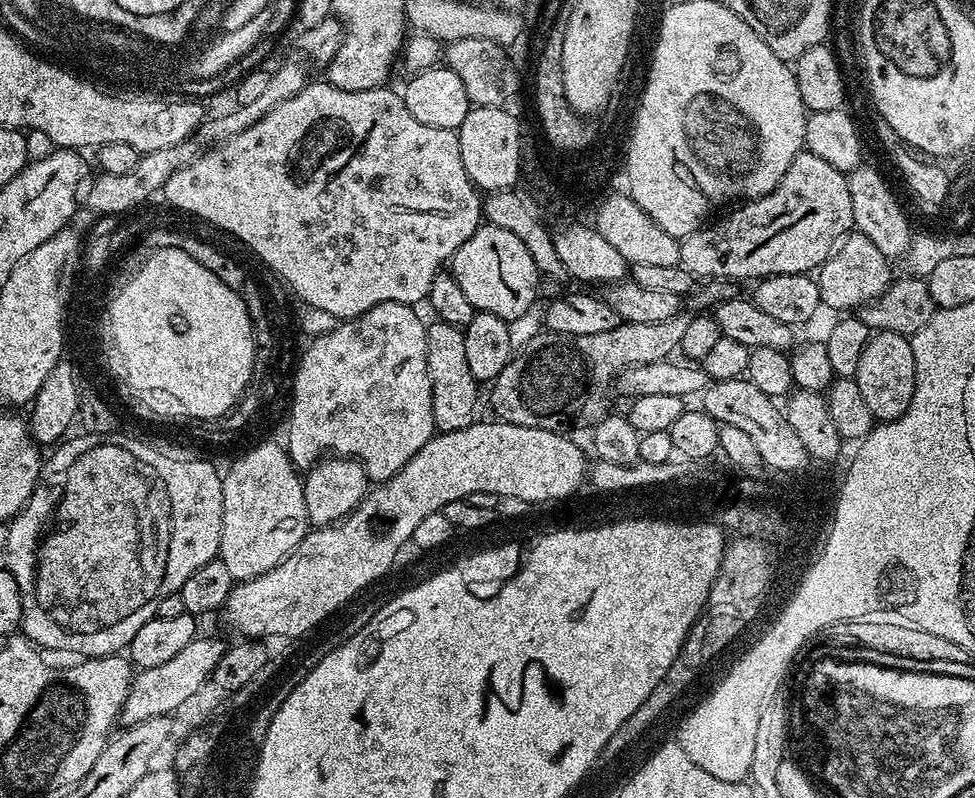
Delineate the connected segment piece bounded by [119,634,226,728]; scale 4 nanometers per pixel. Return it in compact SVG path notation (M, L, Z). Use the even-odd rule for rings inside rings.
M197 635L175 658L162 666L150 666L139 669L132 677L132 685L126 694L126 702L120 707L119 723L124 728L133 728L135 724L146 722L159 716L171 717L191 696L200 692L200 687L211 681L214 666L222 658L225 641L215 640L212 636Z

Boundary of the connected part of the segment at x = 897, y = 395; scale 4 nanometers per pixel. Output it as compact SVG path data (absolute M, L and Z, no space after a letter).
M877 331L869 335L866 350L862 350L862 359L858 361L855 377L858 390L862 390L862 399L870 406L870 414L880 422L897 420L910 406L914 398L916 367L914 350L909 337L899 336L896 332Z

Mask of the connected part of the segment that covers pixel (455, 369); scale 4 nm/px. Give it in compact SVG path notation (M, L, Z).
M432 322L427 325L426 366L430 366L430 390L434 398L434 422L437 432L462 430L474 423L476 403L480 400L478 382L466 366L466 342L461 329Z

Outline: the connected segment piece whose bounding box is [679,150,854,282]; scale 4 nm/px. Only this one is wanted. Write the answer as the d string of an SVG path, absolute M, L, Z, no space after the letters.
M807 150L800 151L794 162L790 162L790 170L786 170L782 182L778 182L774 191L758 200L744 200L739 206L728 211L709 228L708 225L702 226L680 240L679 265L694 278L759 282L767 276L778 274L808 274L825 264L838 241L854 228L847 175L830 166L830 162L818 158L818 154Z

